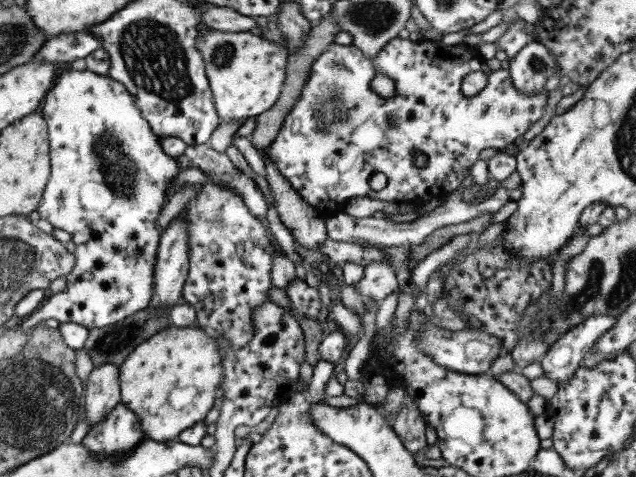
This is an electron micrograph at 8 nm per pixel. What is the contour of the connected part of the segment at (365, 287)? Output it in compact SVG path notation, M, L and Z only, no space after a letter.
M389 261L370 262L364 266L364 273L358 282L352 284L364 299L364 302L373 298L380 302L393 292L400 292L395 281L395 271Z

